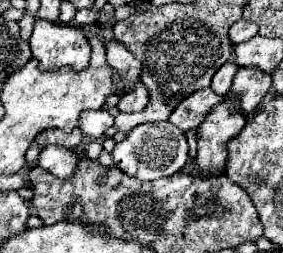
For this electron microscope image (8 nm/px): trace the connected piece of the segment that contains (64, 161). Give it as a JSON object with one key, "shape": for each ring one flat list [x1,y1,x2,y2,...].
{"shape":[[45,146,35,162,35,166,45,168,47,172,59,178,71,178,77,168,77,154,65,146]]}

